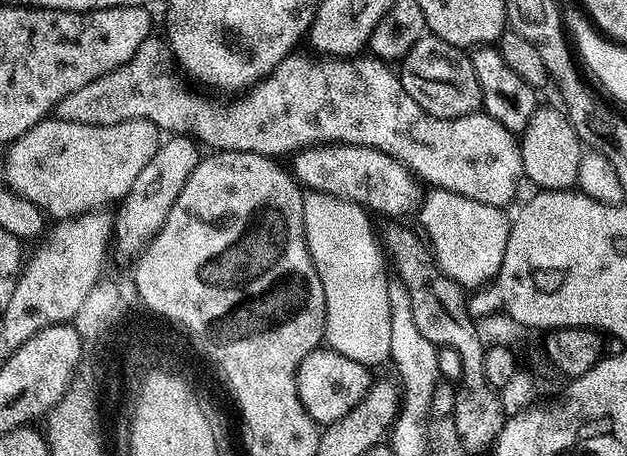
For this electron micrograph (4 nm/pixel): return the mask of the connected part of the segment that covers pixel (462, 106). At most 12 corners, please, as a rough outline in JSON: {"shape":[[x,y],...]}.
{"shape":[[432,36],[400,63],[407,96],[436,118],[482,109],[472,57]]}

